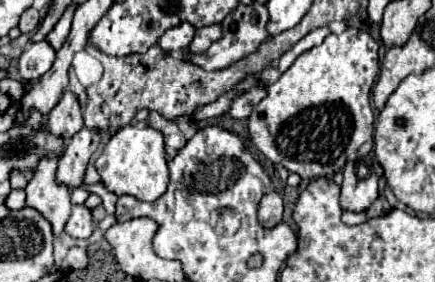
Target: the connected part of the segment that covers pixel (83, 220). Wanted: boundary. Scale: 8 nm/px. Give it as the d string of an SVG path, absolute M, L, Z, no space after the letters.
M74 204L72 206L72 216L66 224L66 232L74 238L88 238L94 232L94 220L92 220L92 212L90 208L86 208L84 204Z

